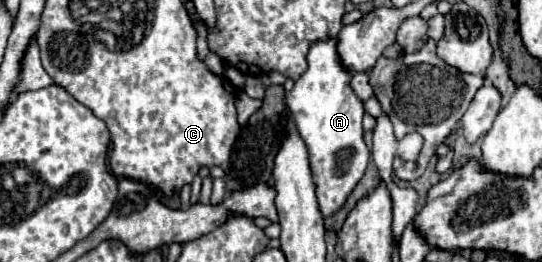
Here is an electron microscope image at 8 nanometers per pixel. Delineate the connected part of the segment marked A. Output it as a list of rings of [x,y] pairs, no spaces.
[[[319,39],[309,47],[307,71],[295,81],[285,103],[291,111],[297,131],[309,149],[311,171],[317,191],[317,201],[323,217],[331,217],[347,199],[351,189],[363,177],[369,149],[363,141],[363,101],[351,91],[353,73],[345,69],[337,53],[337,39]]]

